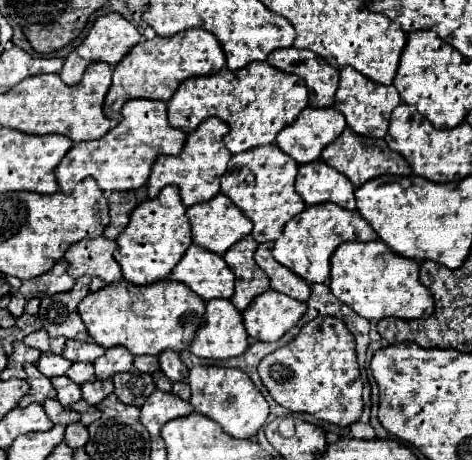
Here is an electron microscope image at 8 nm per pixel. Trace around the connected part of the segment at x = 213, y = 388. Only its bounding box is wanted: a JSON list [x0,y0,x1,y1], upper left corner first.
[188,366,268,438]

